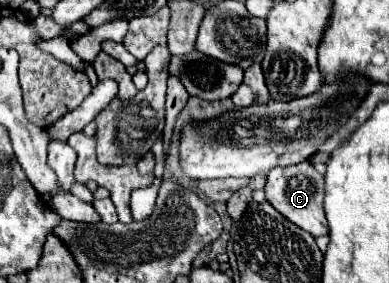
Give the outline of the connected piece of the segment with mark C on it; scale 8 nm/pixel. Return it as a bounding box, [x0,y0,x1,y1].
[266,162,328,236]

